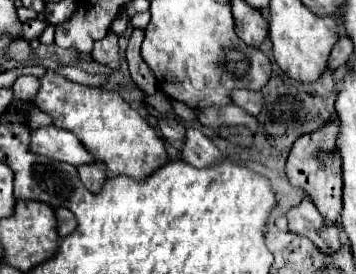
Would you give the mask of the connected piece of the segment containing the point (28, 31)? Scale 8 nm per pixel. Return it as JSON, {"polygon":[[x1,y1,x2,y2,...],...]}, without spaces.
{"polygon":[[43,18,43,20,27,20,27,22,23,24,23,38,25,38,25,40,39,38,47,24,49,24,47,18]]}

